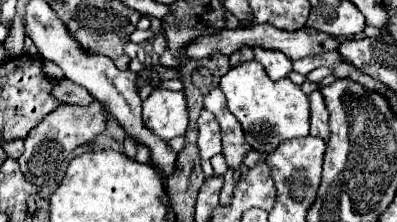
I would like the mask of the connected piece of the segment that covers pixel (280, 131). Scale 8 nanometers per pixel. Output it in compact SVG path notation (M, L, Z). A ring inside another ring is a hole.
M256 60L230 68L222 76L220 88L226 94L228 110L238 118L238 122L244 128L246 142L252 146L252 150L260 152L262 156L272 154L284 140L302 138L302 136L310 134L310 100L308 100L308 96L290 78L272 82Z

